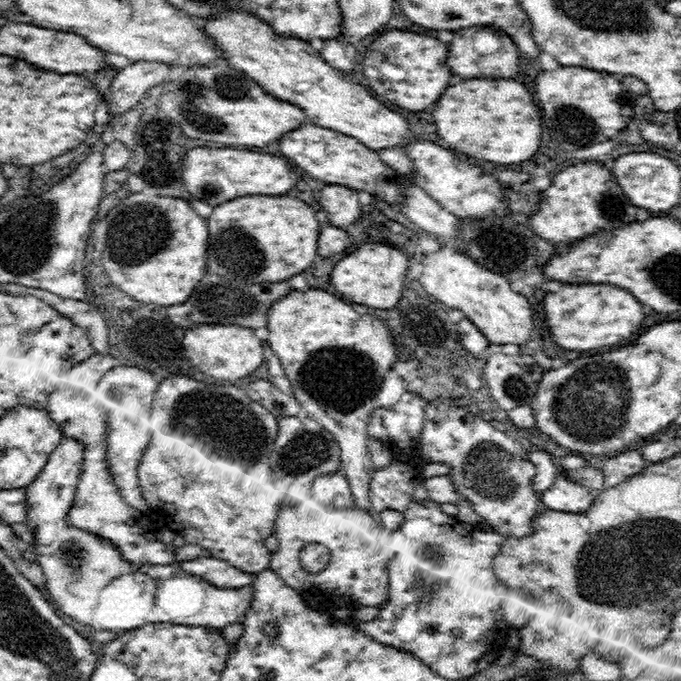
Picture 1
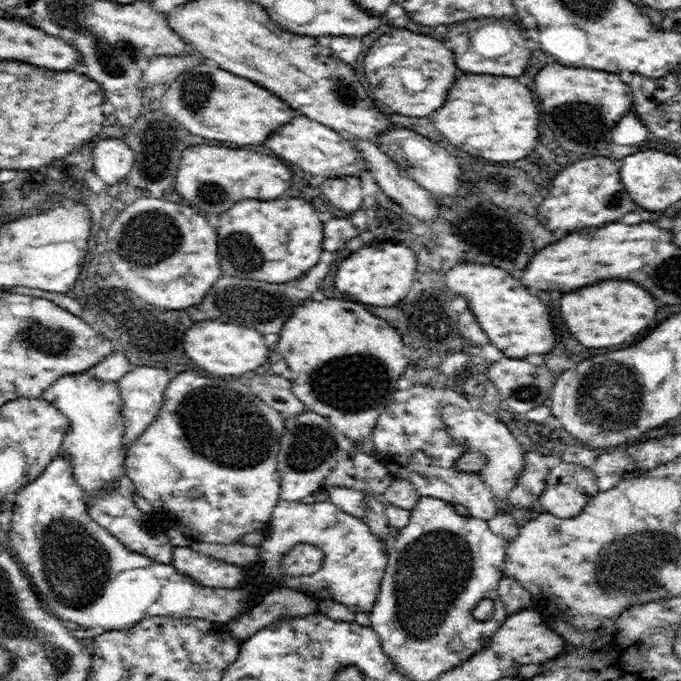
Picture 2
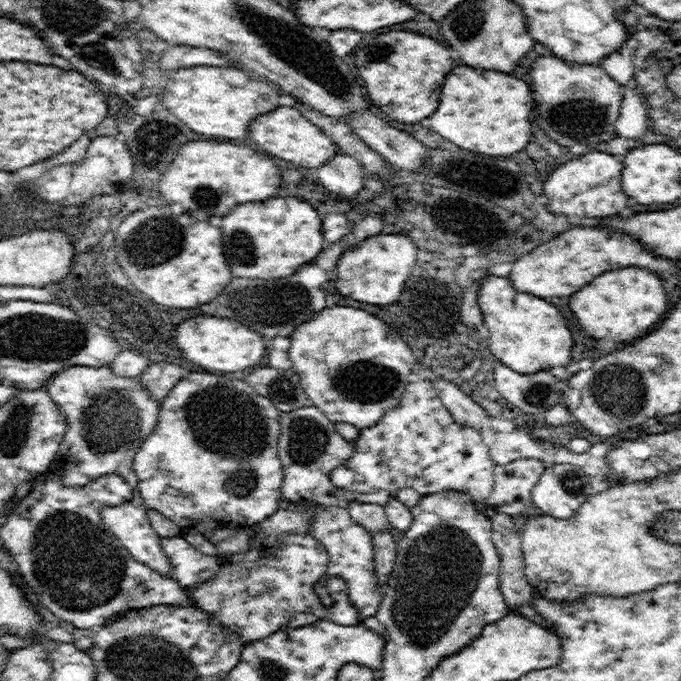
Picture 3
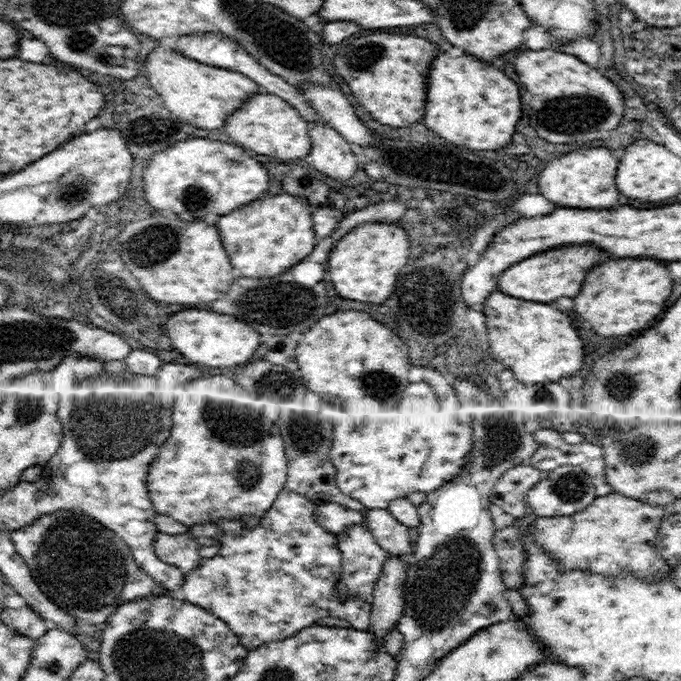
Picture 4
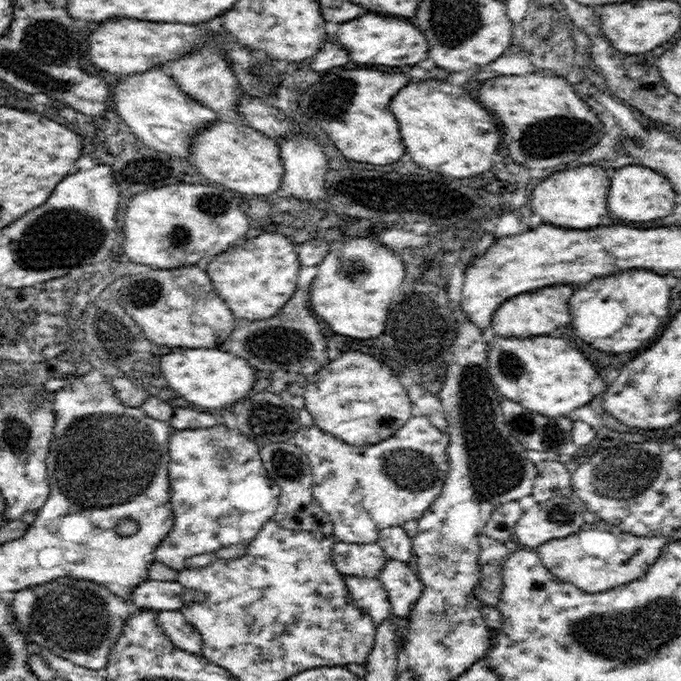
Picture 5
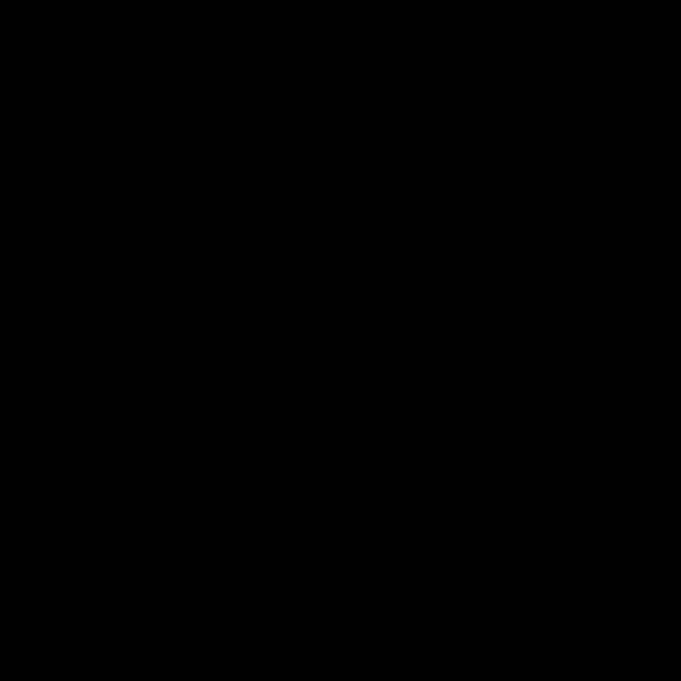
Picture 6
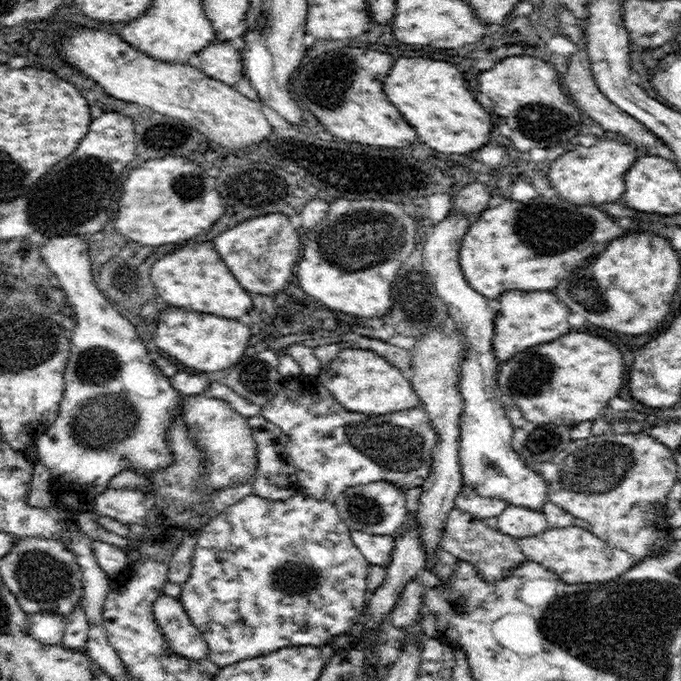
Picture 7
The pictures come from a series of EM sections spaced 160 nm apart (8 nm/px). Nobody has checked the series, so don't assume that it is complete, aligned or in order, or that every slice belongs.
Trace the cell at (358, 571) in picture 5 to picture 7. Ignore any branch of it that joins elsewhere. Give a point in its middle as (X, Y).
(378, 550)

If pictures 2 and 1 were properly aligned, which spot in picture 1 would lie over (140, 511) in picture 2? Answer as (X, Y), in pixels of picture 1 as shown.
(144, 513)

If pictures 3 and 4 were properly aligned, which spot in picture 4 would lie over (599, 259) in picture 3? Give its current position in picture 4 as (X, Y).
(594, 259)

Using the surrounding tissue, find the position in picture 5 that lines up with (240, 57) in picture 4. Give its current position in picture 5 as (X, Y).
(222, 99)

